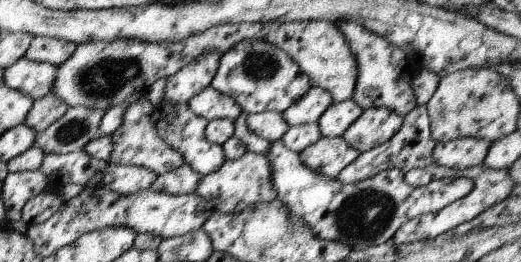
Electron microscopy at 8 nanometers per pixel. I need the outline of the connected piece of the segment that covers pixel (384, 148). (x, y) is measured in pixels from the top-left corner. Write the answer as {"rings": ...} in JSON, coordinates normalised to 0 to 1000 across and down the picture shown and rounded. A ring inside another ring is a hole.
{"rings":[[[798,401],[774,450],[772,473],[756,519],[750,519],[737,550],[714,565],[714,573],[689,584],[672,626],[666,626],[645,668],[645,687],[653,702],[679,702],[750,641],[764,641],[764,649],[777,660],[787,645],[810,641],[829,622],[829,576],[835,542],[825,519],[825,473],[818,408]]]}

